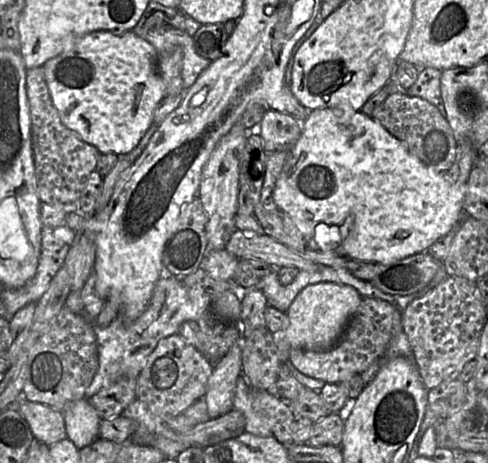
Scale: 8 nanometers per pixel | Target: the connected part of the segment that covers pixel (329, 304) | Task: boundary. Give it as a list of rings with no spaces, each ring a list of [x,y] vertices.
[[[319,282],[306,286],[286,312],[289,320],[288,327],[284,331],[286,340],[294,348],[315,351],[332,348],[339,341],[362,299],[362,295],[350,285]]]

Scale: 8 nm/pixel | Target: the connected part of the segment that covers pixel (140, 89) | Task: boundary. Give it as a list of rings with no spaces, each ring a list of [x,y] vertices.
[[[132,30],[123,34],[114,34],[110,31],[93,31],[80,37],[70,50],[46,61],[43,65],[46,83],[62,123],[84,142],[97,148],[100,154],[114,153],[117,156],[129,154],[139,144],[147,129],[153,124],[153,114],[156,105],[165,96],[165,85],[157,69],[157,54],[158,52],[152,44],[137,36]]]

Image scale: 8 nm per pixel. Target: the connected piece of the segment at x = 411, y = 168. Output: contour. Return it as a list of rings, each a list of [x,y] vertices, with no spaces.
[[[330,108],[314,109],[310,111],[306,121],[301,124],[301,134],[289,149],[283,169],[273,190],[273,200],[279,209],[286,212],[293,219],[298,229],[307,239],[314,238],[315,242],[319,244],[319,241],[316,239],[318,231],[323,237],[322,229],[331,232],[335,231],[336,227],[340,228],[342,225],[348,225],[348,222],[350,222],[349,235],[332,250],[352,260],[367,261],[375,264],[389,264],[425,252],[438,239],[448,234],[453,227],[457,226],[465,215],[463,211],[465,185],[457,182],[451,183],[444,177],[443,173],[430,169],[410,151],[404,142],[393,136],[377,120],[364,114],[361,110],[359,112],[348,111],[342,116],[336,116]]]

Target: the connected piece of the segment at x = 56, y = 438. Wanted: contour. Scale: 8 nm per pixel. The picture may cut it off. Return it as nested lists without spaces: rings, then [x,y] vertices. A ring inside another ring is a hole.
[[[20,397],[19,412],[37,441],[51,446],[66,438],[62,411]]]

